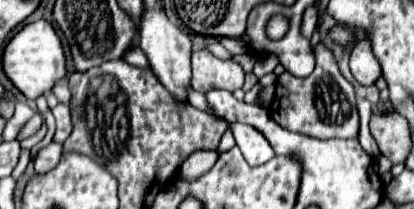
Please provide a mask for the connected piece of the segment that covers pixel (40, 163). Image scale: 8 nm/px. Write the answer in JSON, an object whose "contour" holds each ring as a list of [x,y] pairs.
{"contour":[[[50,141],[46,147],[38,149],[38,153],[34,155],[34,169],[38,173],[46,173],[46,171],[54,169],[60,161],[60,155],[62,155],[62,143]]]}

